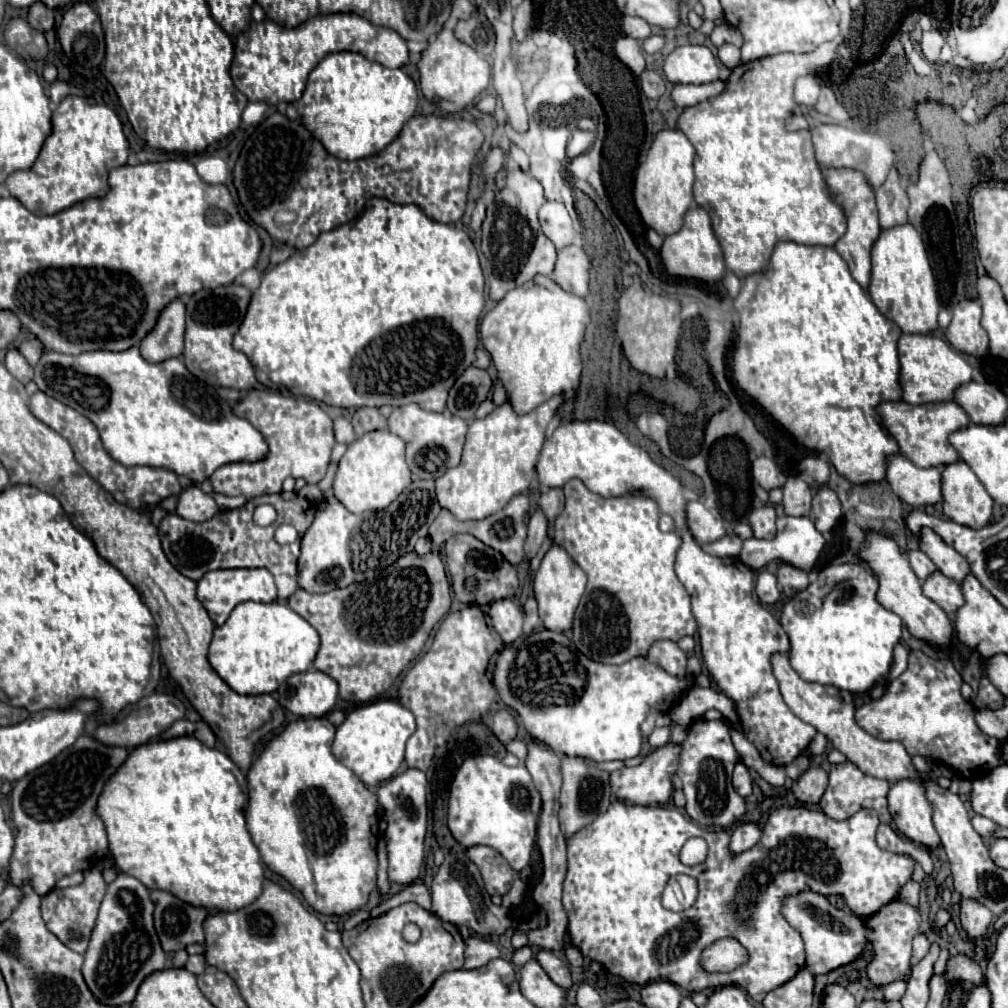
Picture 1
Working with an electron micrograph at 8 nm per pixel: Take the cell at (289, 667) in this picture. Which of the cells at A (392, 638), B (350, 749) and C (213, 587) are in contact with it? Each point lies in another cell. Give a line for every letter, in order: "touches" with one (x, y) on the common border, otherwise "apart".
A: touches (309, 624)
B: apart
C: touches (242, 602)

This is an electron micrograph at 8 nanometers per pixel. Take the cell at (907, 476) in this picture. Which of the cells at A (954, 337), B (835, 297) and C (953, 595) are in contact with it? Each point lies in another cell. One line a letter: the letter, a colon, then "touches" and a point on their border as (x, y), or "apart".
A: apart
B: touches (887, 464)
C: apart

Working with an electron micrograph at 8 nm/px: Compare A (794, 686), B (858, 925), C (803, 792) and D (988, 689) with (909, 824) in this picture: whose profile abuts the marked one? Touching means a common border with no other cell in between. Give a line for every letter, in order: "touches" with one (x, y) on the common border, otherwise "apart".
A: touches (907, 778)
B: apart
C: apart
D: apart

